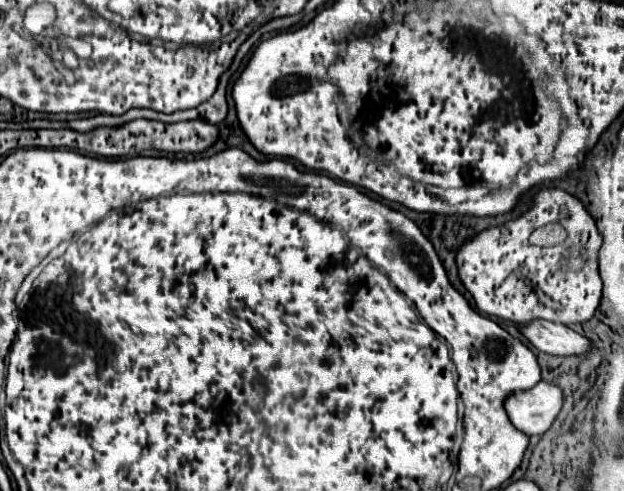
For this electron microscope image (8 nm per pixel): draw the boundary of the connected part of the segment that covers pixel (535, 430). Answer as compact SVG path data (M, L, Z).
M537 383L533 389L515 393L505 401L511 423L523 433L543 435L563 409L563 391L551 383Z

